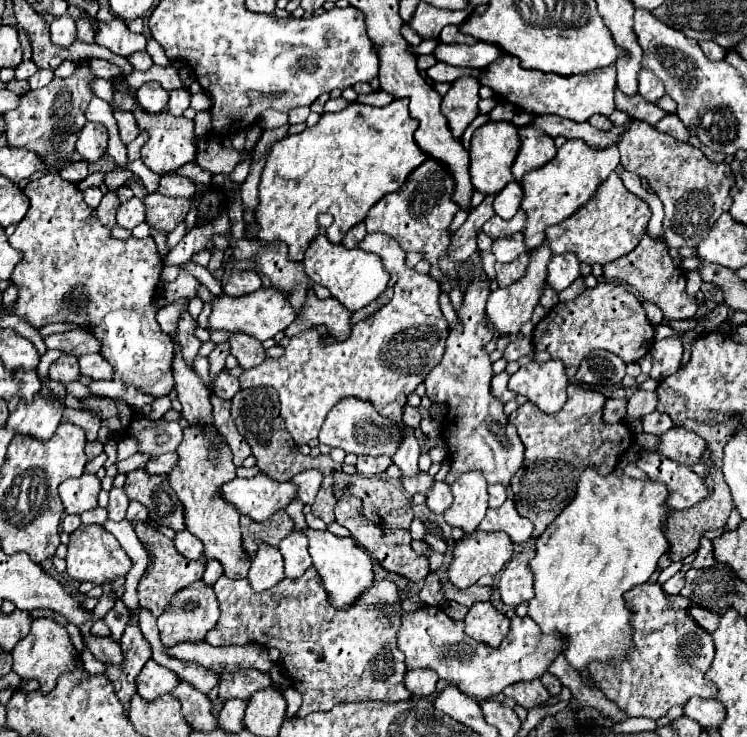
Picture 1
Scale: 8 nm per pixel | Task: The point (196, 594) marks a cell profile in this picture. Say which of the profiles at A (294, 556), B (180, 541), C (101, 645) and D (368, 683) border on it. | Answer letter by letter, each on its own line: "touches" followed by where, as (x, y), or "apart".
A: apart
B: apart
C: apart
D: touches (219, 613)

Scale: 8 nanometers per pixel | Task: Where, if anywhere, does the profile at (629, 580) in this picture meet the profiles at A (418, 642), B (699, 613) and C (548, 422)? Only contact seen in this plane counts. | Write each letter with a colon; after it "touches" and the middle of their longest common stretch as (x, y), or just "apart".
A: touches (547, 633)
B: apart
C: touches (573, 497)

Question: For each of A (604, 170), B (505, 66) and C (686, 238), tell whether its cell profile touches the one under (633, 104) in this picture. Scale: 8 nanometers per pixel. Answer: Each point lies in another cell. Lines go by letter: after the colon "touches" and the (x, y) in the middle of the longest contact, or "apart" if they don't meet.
A: apart
B: touches (613, 98)
C: touches (643, 121)

